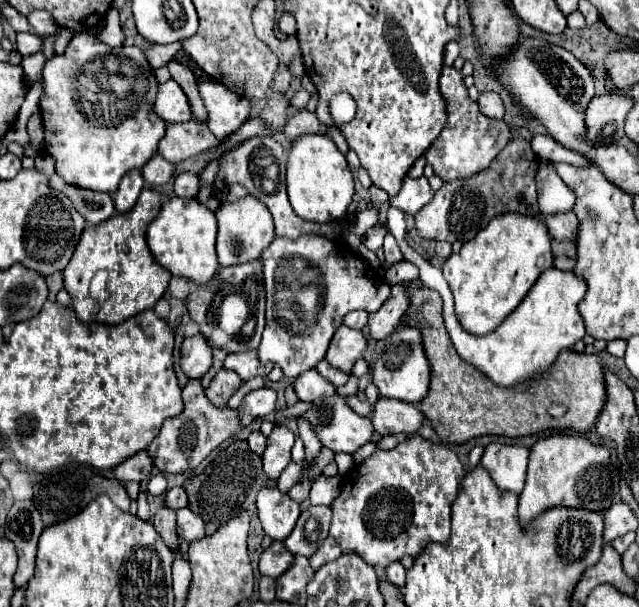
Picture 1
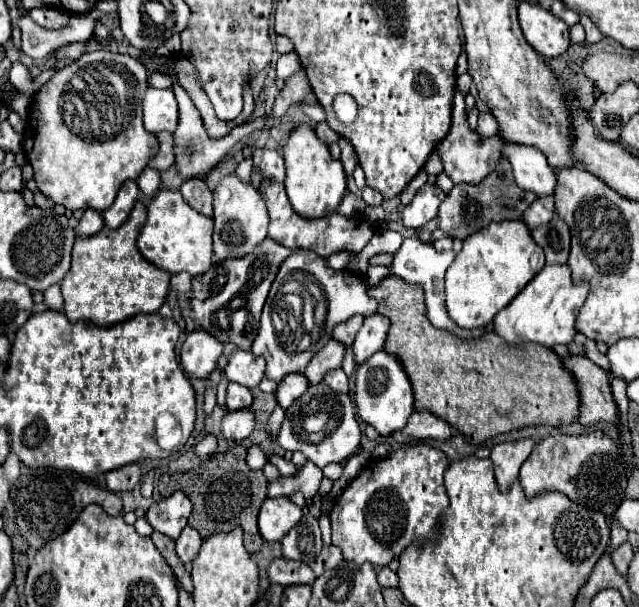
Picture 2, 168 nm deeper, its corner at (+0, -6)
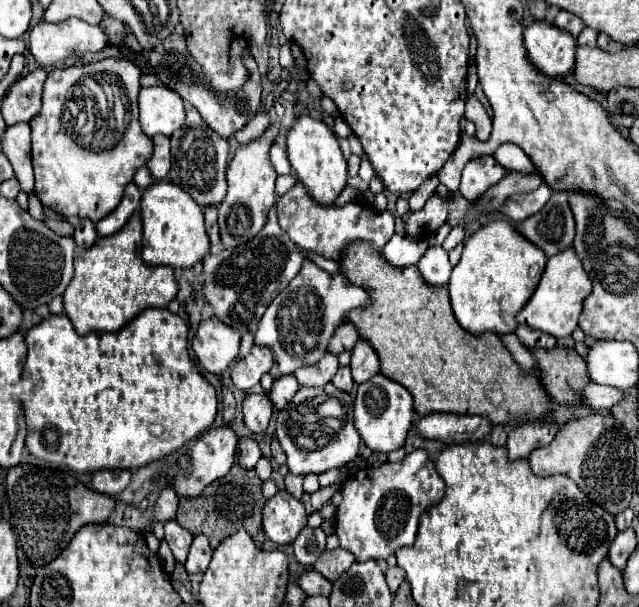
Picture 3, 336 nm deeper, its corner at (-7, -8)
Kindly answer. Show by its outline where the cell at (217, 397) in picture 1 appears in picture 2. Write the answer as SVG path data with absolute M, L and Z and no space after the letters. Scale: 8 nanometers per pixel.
M229 383L227 387L227 409L231 411L241 411L241 409L249 409L253 403L251 391L247 387Z

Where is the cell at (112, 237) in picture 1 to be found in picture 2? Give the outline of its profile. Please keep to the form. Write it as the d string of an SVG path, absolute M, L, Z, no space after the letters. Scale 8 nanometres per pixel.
M137 203L129 219L119 229L103 227L95 237L77 237L71 269L61 281L65 315L71 323L91 321L99 327L121 323L137 313L153 313L165 303L169 273L151 265L137 253L137 237L147 219L145 205Z

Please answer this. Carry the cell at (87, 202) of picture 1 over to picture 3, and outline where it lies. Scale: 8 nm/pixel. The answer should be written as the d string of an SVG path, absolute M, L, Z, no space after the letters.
M82 219L82 223L74 229L74 239L76 239L76 245L78 245L80 249L92 247L94 241L98 239L96 225L94 225L90 219Z

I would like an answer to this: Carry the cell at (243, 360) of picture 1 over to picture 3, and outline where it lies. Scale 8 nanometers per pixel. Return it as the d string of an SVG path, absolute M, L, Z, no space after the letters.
M254 345L244 359L238 359L230 367L230 375L240 391L250 391L254 385L260 383L260 377L272 369L272 365L272 351L268 347Z

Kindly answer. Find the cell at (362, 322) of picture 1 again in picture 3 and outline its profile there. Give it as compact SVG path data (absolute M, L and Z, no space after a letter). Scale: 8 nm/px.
M344 321L342 327L338 327L336 333L332 335L332 339L328 343L328 351L336 353L336 355L342 351L352 351L356 341L358 341L358 329L352 323Z

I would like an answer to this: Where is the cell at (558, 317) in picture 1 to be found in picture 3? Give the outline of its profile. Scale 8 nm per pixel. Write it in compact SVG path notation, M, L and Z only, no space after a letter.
M574 249L562 251L548 259L544 275L542 275L534 295L522 307L522 311L516 315L516 321L518 321L518 325L524 323L524 325L538 329L542 333L548 333L556 339L570 337L572 331L578 327L578 317L582 313L582 301L586 299L586 295L590 291L592 291L592 281L588 277L588 273L584 271L582 263L578 261Z

